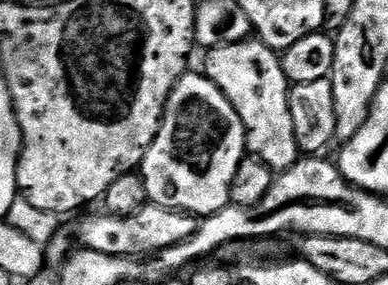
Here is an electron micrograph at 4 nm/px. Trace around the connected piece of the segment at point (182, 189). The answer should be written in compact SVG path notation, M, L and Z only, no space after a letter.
M187 73L169 94L165 106L165 118L161 128L145 151L139 173L145 179L148 202L155 207L165 207L168 211L184 211L187 215L204 217L214 215L219 209L229 206L231 181L235 181L235 169L239 169L242 159L246 158L245 126L235 113L231 101L203 73Z

